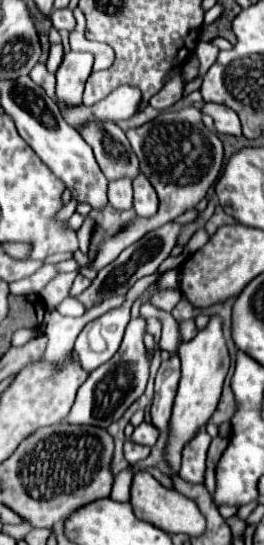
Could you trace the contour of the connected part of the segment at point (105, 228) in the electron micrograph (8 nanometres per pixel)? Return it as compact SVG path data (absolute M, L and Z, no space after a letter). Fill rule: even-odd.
M107 205L102 210L92 210L88 217L94 221L95 227L90 243L88 255L84 255L80 250L74 253L74 259L81 267L88 266L96 257L96 252L102 242L111 238L122 228L125 223L128 223L132 218L137 216L134 209L120 211L116 210L111 205Z

